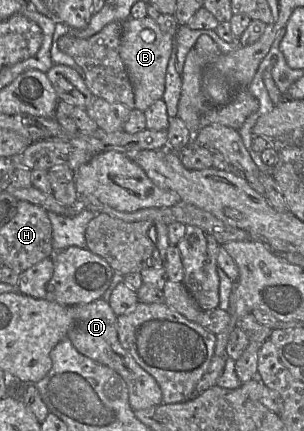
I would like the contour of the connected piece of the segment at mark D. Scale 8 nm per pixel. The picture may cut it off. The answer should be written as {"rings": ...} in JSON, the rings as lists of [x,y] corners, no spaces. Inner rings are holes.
{"rings":[[[103,298],[73,308],[74,325],[68,337],[76,350],[116,371],[125,381],[129,404],[136,410],[150,408],[162,403],[162,391],[156,379],[145,371],[120,344],[117,332],[117,315]]]}

